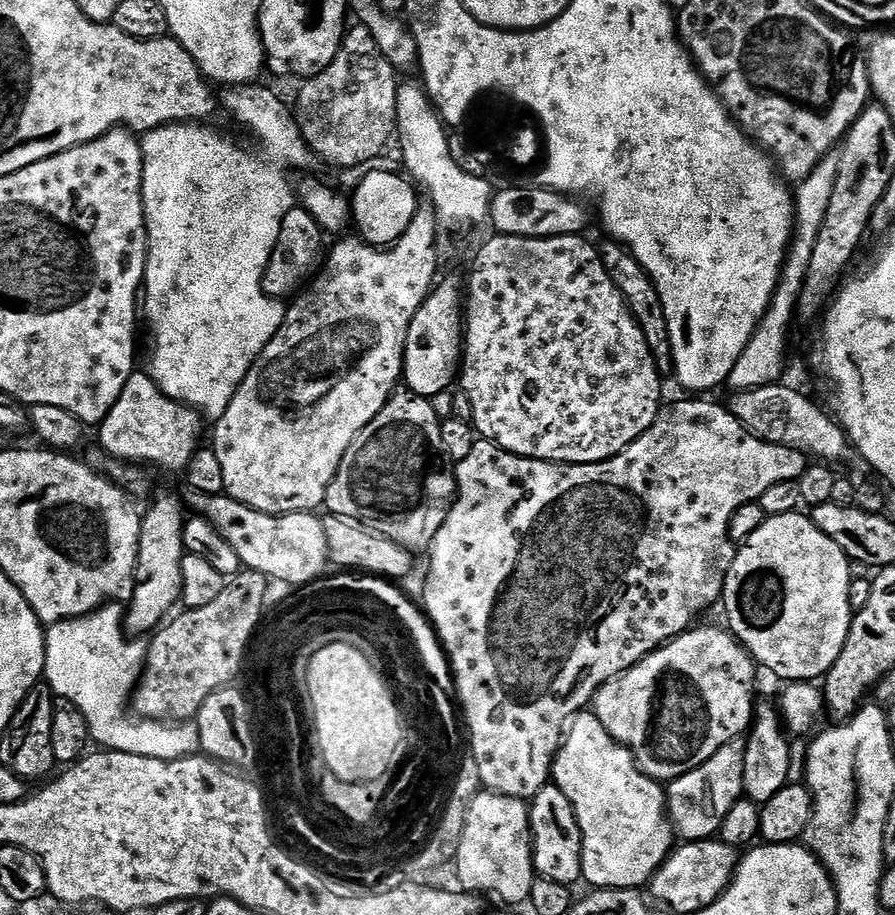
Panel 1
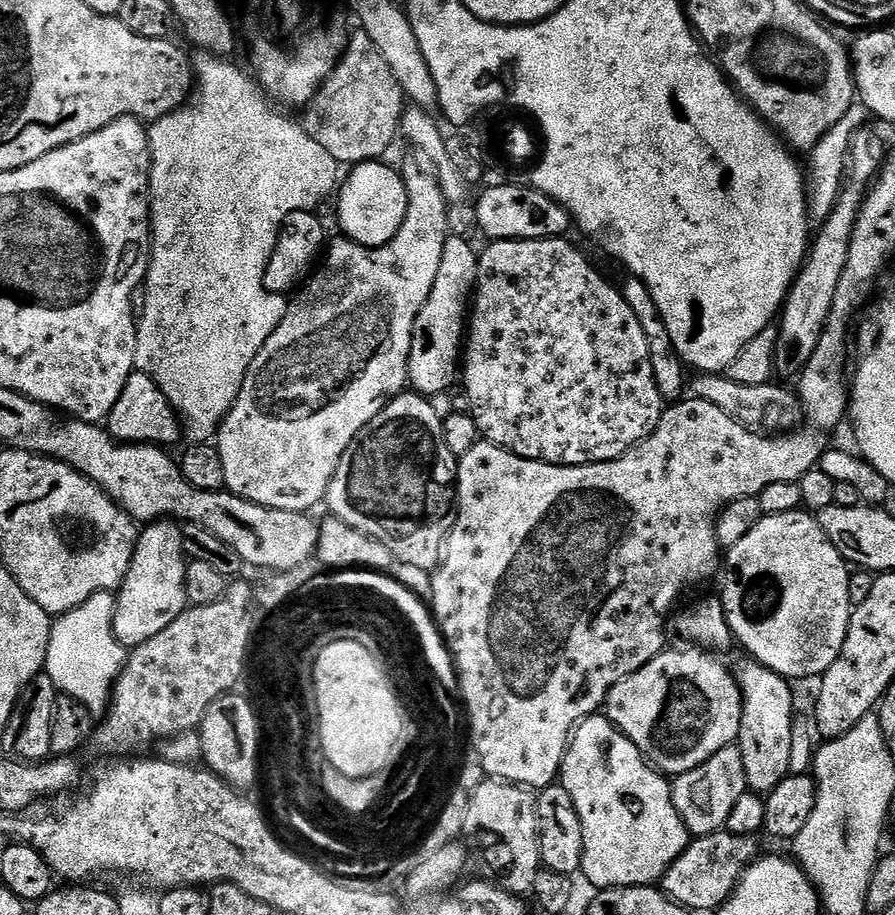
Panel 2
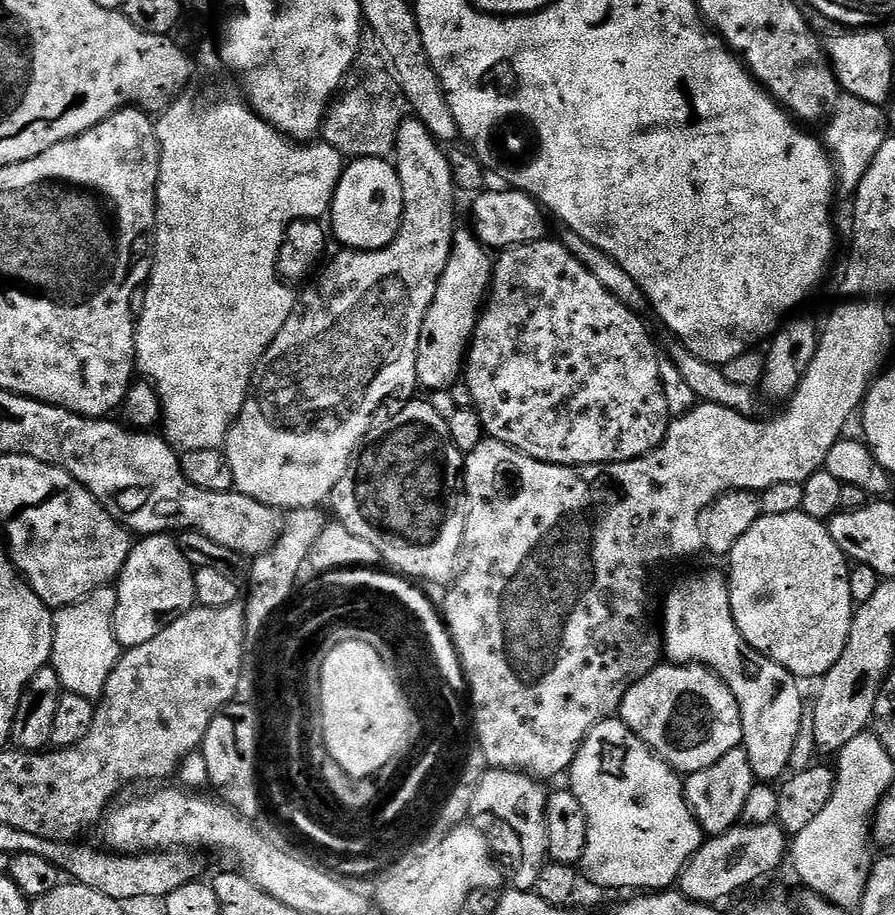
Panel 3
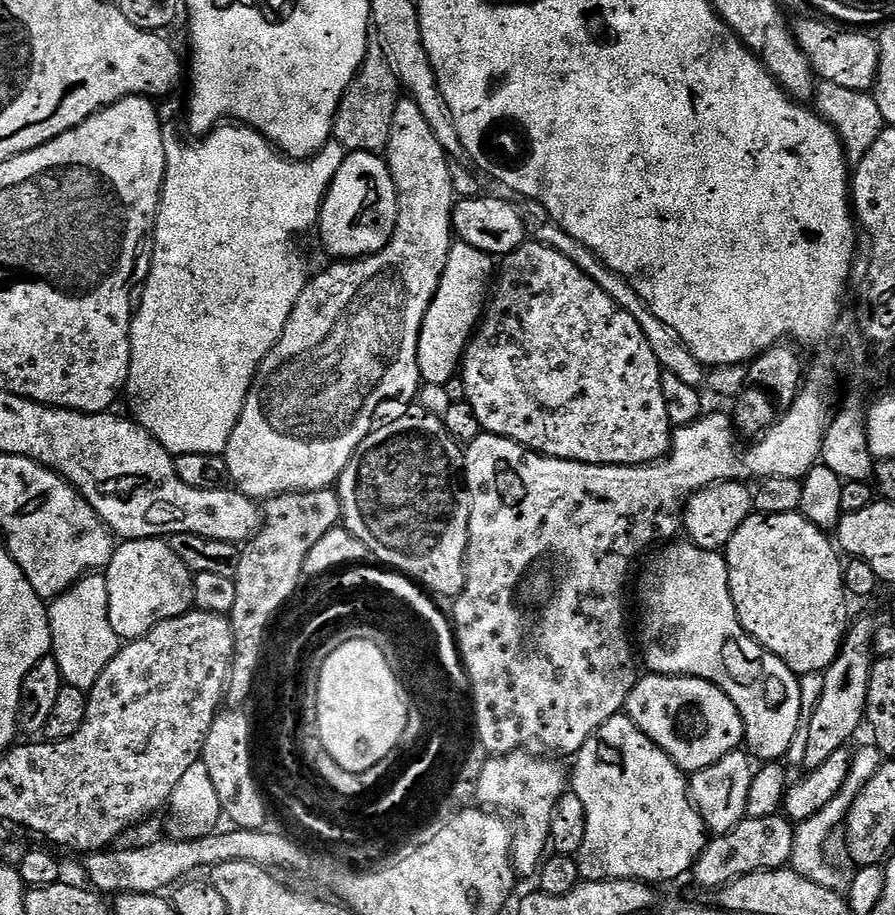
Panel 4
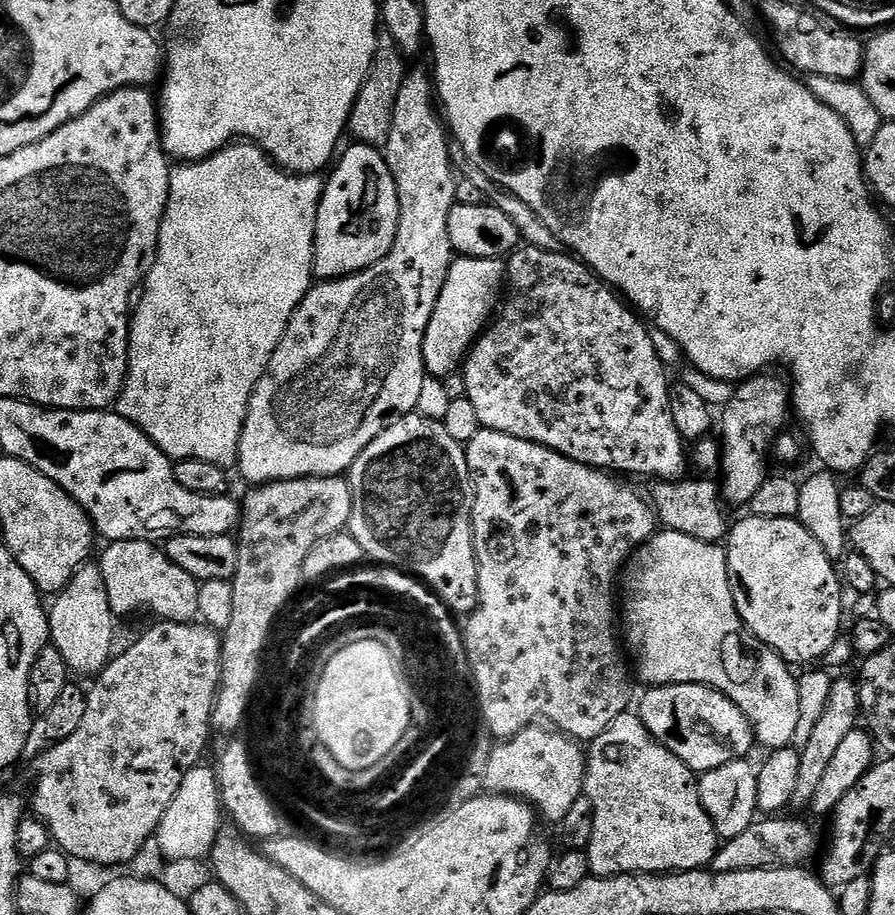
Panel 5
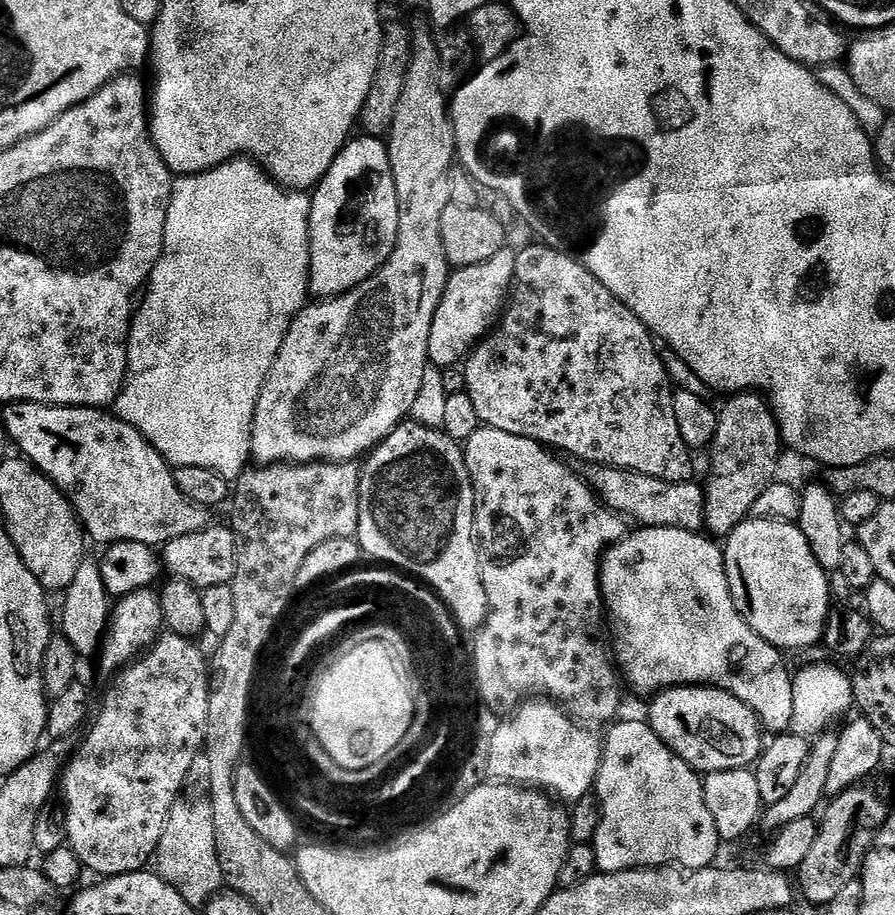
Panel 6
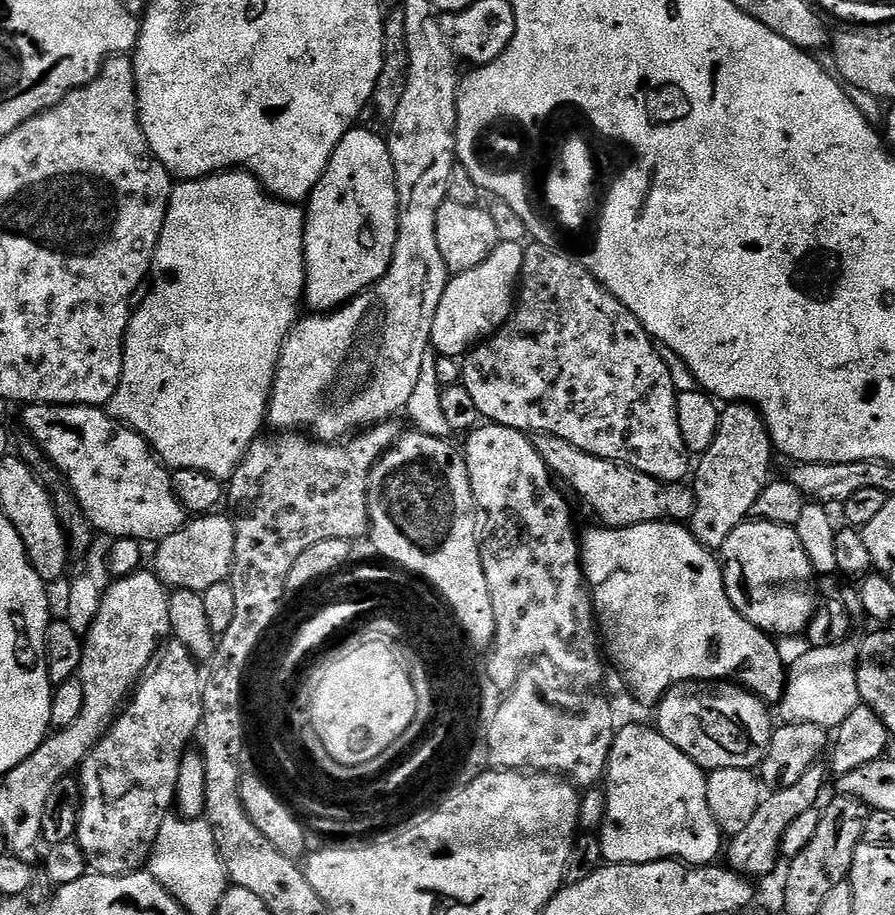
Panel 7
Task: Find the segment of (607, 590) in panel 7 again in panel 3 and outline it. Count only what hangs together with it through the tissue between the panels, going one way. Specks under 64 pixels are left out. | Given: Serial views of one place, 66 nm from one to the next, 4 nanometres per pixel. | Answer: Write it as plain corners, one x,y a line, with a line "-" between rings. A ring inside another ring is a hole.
723,571
704,572
701,576
688,576
685,580
678,581
669,590
668,597
664,600
662,652
673,664
700,664
703,668
709,668
718,678
722,678
730,694
734,694
738,702
738,710
742,714
742,730
744,731
742,747
748,756
753,777
760,782
779,781
789,771
790,758
794,754
797,742
802,739
800,719
803,716
805,719
806,704
804,708
804,700
800,697
799,686
801,685
797,677
792,676
782,666
778,666
778,662
754,650
746,642
746,638
742,638
734,622
734,614
730,610
728,582

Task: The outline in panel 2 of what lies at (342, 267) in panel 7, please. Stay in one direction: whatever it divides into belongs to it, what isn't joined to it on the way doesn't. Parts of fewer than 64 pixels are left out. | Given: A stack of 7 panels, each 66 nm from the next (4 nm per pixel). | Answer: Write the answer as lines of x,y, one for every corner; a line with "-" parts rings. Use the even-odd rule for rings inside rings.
367,160
364,164
357,164
351,169
352,172
343,177
342,183
338,188
340,196
340,228
347,239
361,244
367,248
381,248
383,244
388,244
398,234
402,222
406,218
406,186
404,185
403,175
392,168
387,168
380,160

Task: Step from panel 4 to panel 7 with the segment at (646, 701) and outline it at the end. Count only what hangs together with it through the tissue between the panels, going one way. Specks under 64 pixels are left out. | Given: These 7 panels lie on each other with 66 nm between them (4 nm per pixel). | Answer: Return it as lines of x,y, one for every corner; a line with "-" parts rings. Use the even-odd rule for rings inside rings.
689,682
677,684
660,699
654,724
700,768
756,770
766,758
766,750
770,750
774,731
768,708
755,692
732,682

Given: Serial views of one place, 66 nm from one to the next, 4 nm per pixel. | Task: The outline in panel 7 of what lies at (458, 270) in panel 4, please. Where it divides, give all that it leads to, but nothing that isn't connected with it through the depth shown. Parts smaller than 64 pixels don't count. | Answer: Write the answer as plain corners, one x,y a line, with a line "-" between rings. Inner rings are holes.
502,241
486,262
474,266
474,270
457,272
449,279
442,302
438,302
438,314
434,314
432,327
431,347
439,355
463,357
508,321
518,296
524,249
523,243

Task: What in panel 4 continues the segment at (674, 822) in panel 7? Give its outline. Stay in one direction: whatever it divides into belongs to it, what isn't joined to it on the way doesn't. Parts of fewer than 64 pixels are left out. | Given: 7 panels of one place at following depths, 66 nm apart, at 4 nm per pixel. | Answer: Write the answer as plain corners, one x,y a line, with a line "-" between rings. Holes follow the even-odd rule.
626,714
610,718
600,729
588,739
586,746
576,753
574,757
576,765
570,768
570,788
578,798
582,798
582,806
586,806
586,842
582,842
582,850
579,854
580,878
585,880
643,880
644,883
653,886
661,886
667,880
676,880
679,876
687,877
692,867
696,865
696,859
704,853
704,848
710,839
710,833
704,820
698,814
696,805
690,795
689,777
665,754
660,747
636,725

